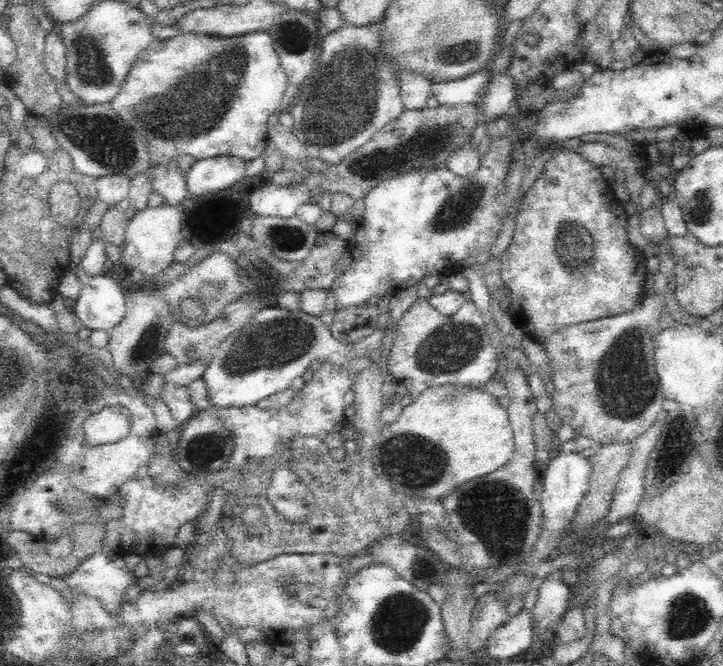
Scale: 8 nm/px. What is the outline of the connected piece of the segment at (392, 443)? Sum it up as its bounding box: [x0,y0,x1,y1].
[370,386,514,502]

